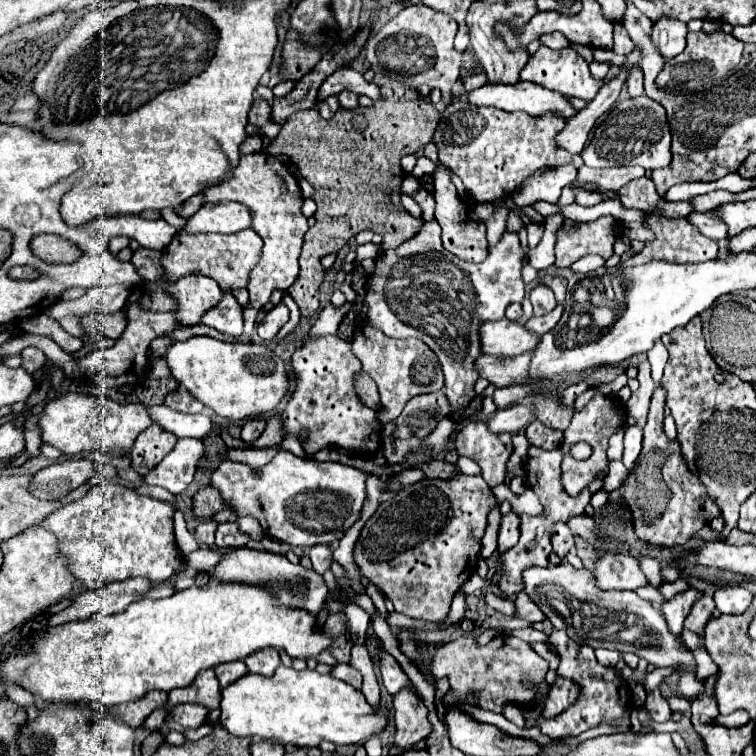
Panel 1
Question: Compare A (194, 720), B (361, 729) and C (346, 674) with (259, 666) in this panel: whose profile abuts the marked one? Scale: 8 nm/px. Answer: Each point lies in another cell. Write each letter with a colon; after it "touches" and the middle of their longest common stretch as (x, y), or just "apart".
A: apart
B: touches (263, 675)
C: apart

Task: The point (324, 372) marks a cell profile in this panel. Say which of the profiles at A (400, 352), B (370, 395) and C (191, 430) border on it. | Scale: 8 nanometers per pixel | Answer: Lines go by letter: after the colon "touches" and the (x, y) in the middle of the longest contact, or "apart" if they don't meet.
A: touches (356, 357)
B: touches (359, 397)
C: apart

